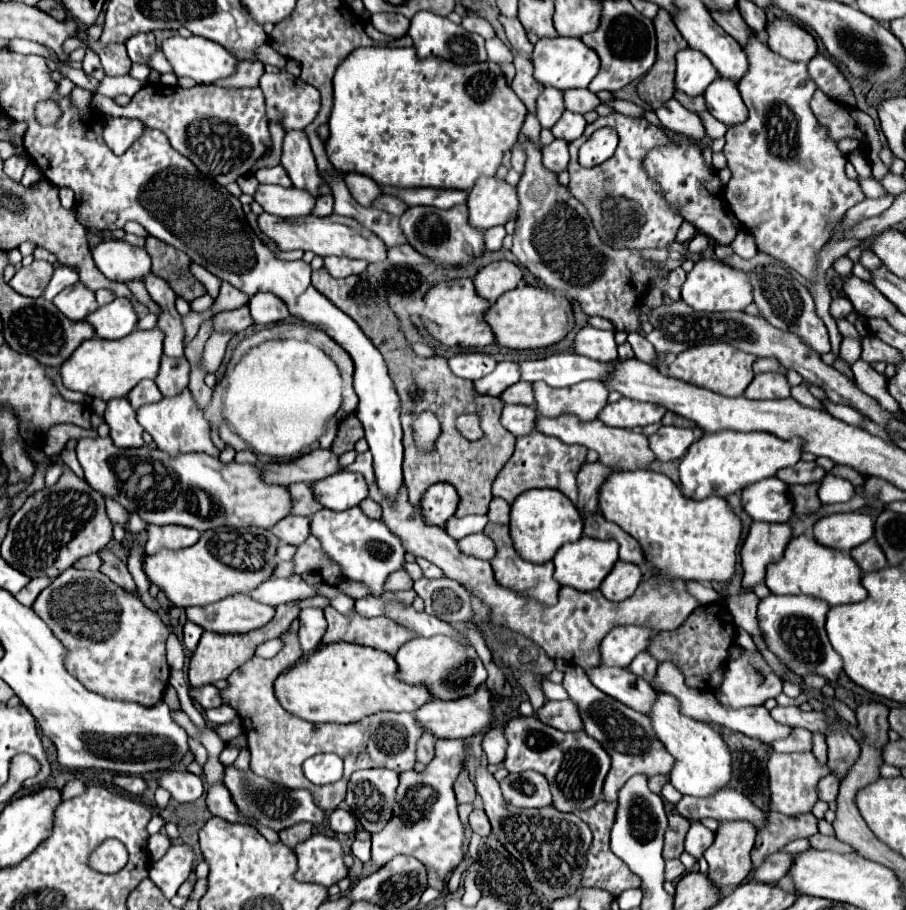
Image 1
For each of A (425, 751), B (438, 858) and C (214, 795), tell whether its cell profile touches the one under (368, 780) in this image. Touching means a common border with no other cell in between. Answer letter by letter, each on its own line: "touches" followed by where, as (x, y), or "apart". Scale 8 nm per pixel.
A: apart
B: touches (392, 807)
C: apart

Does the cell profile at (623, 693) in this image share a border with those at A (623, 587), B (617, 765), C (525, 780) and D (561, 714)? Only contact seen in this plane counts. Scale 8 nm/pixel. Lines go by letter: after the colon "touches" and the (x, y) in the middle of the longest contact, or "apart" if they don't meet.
A: apart
B: touches (612, 696)
C: apart
D: apart

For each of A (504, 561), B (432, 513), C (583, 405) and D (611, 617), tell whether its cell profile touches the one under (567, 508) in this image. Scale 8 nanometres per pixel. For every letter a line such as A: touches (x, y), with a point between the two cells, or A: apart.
A: touches (520, 556)
B: apart
C: apart
D: apart

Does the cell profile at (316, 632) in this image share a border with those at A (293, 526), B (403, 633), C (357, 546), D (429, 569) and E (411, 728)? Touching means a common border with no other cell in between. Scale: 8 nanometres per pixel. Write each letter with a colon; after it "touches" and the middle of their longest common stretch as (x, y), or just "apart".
A: apart
B: touches (326, 627)
C: apart
D: apart
E: touches (300, 645)

